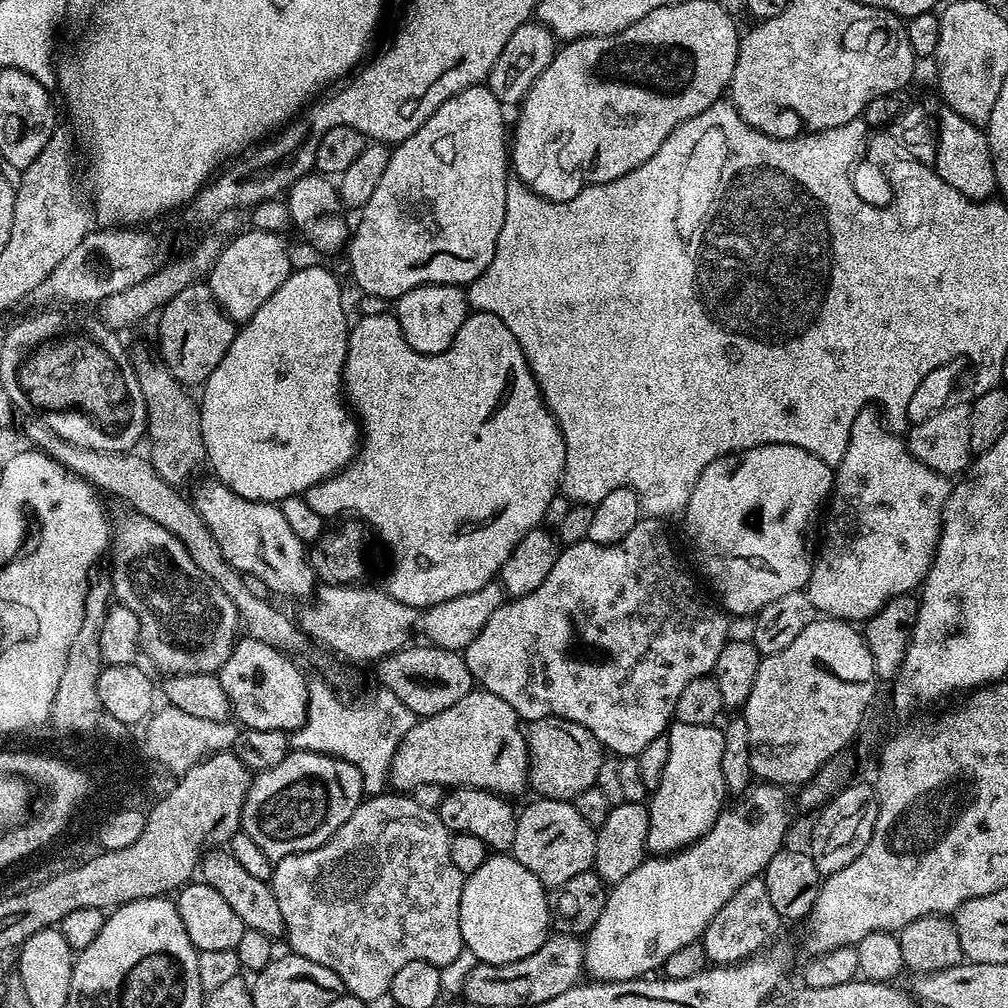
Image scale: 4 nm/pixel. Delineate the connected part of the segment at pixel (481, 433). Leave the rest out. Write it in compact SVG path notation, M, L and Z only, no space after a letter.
M473 311L462 322L462 330L454 338L454 342L442 354L422 354L406 342L402 334L402 326L398 326L398 318L391 312L379 312L369 316L361 315L360 321L351 325L348 334L348 357L344 363L344 390L351 407L358 413L358 423L362 429L362 443L352 457L351 462L336 473L327 476L322 482L310 486L306 498L314 510L321 514L328 512L357 512L365 525L371 526L384 539L388 552L392 555L392 565L388 568L388 584L386 591L398 602L406 602L406 606L417 610L433 608L438 602L446 602L450 598L458 598L462 594L474 594L499 577L506 558L526 538L530 530L541 527L544 523L546 506L562 488L564 479L564 463L566 462L566 442L562 438L562 430L552 416L543 394L540 392L534 374L528 369L526 358L522 354L522 346L506 330L506 322L489 312Z

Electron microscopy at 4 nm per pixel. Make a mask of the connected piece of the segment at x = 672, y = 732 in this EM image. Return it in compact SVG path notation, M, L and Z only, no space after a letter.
M676 722L669 727L666 735L670 742L670 758L666 758L662 782L658 782L648 804L648 852L652 854L679 852L705 836L726 804L722 774L723 731L710 724L690 726Z

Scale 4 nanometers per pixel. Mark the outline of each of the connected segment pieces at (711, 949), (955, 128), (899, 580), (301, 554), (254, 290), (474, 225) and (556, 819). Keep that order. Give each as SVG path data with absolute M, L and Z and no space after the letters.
M764 879L747 880L734 890L734 898L730 898L730 902L726 902L714 918L710 918L710 926L706 926L702 937L706 958L716 966L735 966L771 945L780 927L782 921L778 910L774 910L774 905L770 903Z
M947 106L938 112L935 172L944 182L972 201L991 201L997 195L996 175L992 151L988 145L988 133L979 124L972 124L962 114Z
M865 410L860 412L858 418L854 418L854 426L850 430L850 442L846 446L846 454L842 454L842 462L834 470L832 495L826 508L826 519L823 521L823 524L825 523L824 541L820 544L820 553L815 553L812 562L812 573L808 579L806 591L810 602L814 602L817 613L838 620L866 622L875 612L882 610L882 606L886 606L886 602L890 602L890 598L915 593L923 585L928 573L928 566L936 553L936 543L940 537L940 526L944 518L944 503L952 492L952 486L953 481L949 477L943 476L941 472L936 472L932 468L928 468L921 460L914 458L914 454L908 448L905 437L893 432L882 419L879 411Z
M209 478L200 484L200 489L194 495L194 503L200 517L206 522L210 534L218 542L218 550L224 555L224 560L231 568L243 574L245 577L253 576L262 578L266 582L269 593L280 596L308 596L313 595L318 581L309 557L306 555L306 545L303 540L290 530L286 518L282 518L282 510L275 503L266 500L251 500L244 498L242 494L234 494L221 480Z
M257 228L247 231L221 247L218 262L214 262L206 277L208 289L214 294L218 306L234 322L251 318L258 306L262 306L262 302L266 302L294 271L288 253L289 241L284 241L281 233L263 232Z
M478 83L473 88L462 90L454 94L429 120L415 132L410 134L402 143L392 148L392 157L386 165L386 171L378 182L370 202L366 202L359 209L360 221L355 221L354 233L351 235L347 245L348 264L352 267L352 276L356 284L361 288L364 296L377 296L389 302L395 302L399 296L406 294L406 290L414 290L423 284L459 284L467 286L474 283L479 276L490 266L494 258L494 250L498 246L498 234L502 234L502 222L506 218L506 186L510 179L510 132L504 129L505 105L483 83Z
M543 798L533 801L533 804L519 809L510 854L522 862L522 866L526 866L526 870L530 870L545 889L555 890L570 882L574 874L582 874L593 867L596 829L588 825L582 814L578 814L575 803Z

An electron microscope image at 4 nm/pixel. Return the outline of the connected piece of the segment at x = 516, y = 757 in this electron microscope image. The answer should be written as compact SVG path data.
M473 690L442 714L417 719L393 756L389 777L391 787L400 794L423 784L442 784L449 789L481 788L516 798L530 784L528 737L510 702L502 702L498 694Z

